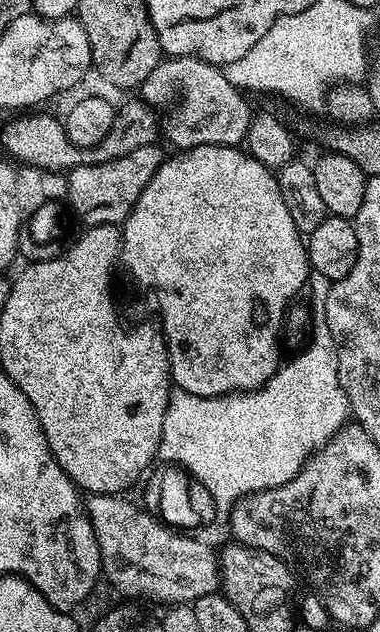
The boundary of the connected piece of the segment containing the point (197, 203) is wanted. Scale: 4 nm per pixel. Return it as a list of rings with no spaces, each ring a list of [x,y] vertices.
[[[194,146],[192,150],[181,150],[164,157],[163,163],[153,174],[153,180],[145,184],[145,192],[133,204],[129,216],[121,224],[123,247],[127,249],[127,262],[131,262],[131,270],[143,278],[143,282],[151,282],[155,290],[159,290],[159,299],[163,302],[161,312],[157,316],[161,323],[161,333],[167,343],[167,358],[171,361],[171,380],[178,389],[193,392],[193,396],[221,396],[222,394],[238,394],[245,390],[256,390],[273,377],[281,365],[279,358],[279,329],[283,326],[283,313],[287,305],[295,298],[299,289],[309,282],[309,263],[304,235],[299,233],[297,224],[293,224],[293,216],[289,216],[289,208],[285,208],[285,200],[281,196],[278,177],[257,159],[248,156],[242,149],[234,146]]]

